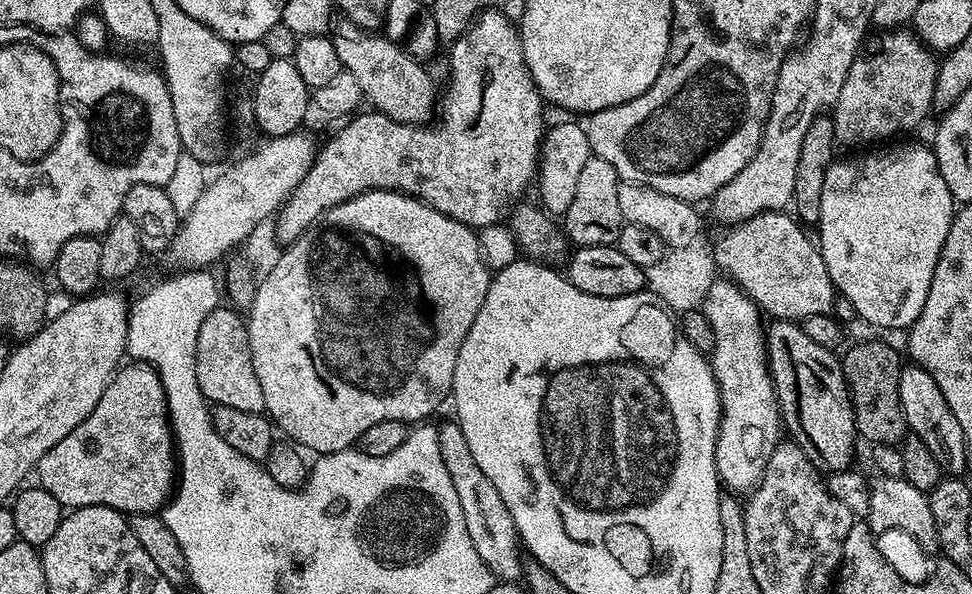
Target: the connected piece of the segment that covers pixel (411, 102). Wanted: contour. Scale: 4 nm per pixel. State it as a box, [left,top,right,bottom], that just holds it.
[330,18,438,125]

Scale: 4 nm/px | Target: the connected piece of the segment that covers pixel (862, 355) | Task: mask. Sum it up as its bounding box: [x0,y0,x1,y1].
[842,340,909,446]

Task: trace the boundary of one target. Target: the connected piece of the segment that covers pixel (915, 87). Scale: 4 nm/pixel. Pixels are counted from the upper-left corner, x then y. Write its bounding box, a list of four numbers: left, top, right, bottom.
[834,30,937,144]

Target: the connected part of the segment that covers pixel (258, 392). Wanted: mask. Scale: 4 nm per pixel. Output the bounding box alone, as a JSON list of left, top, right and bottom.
[196,306,264,412]

